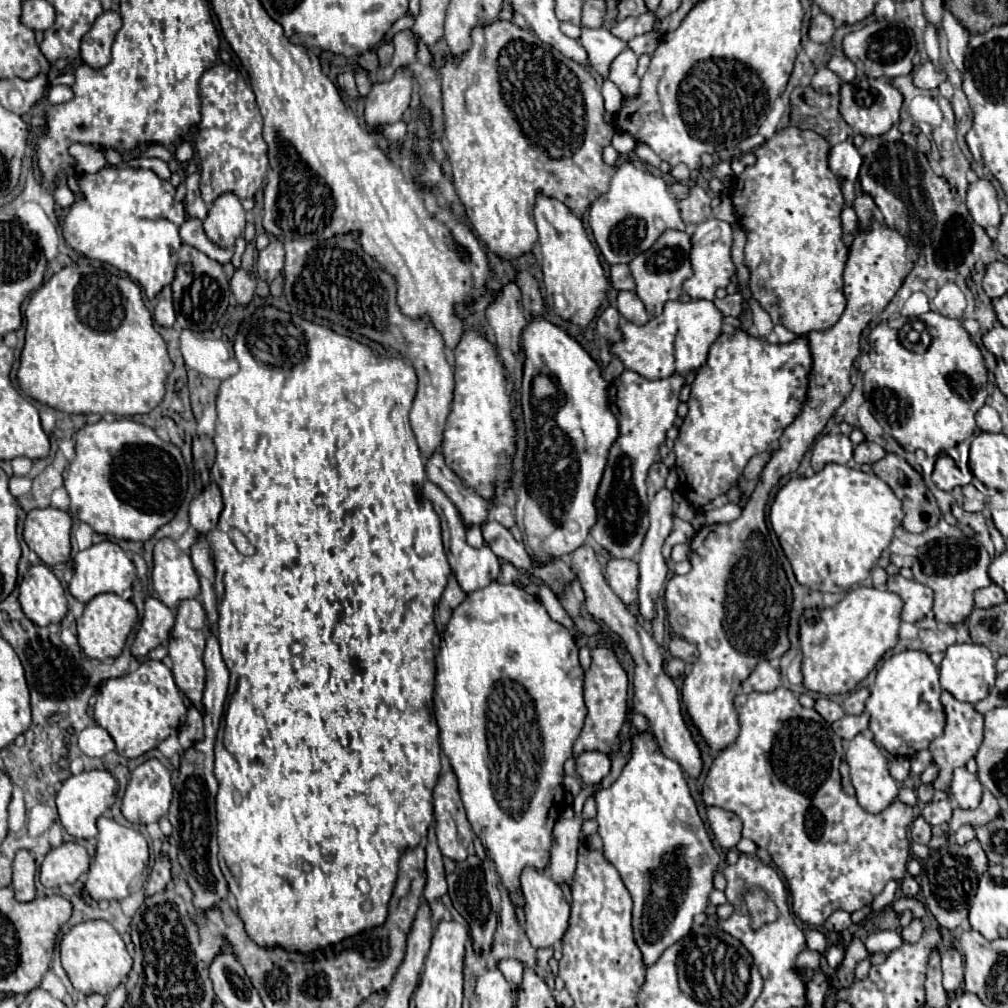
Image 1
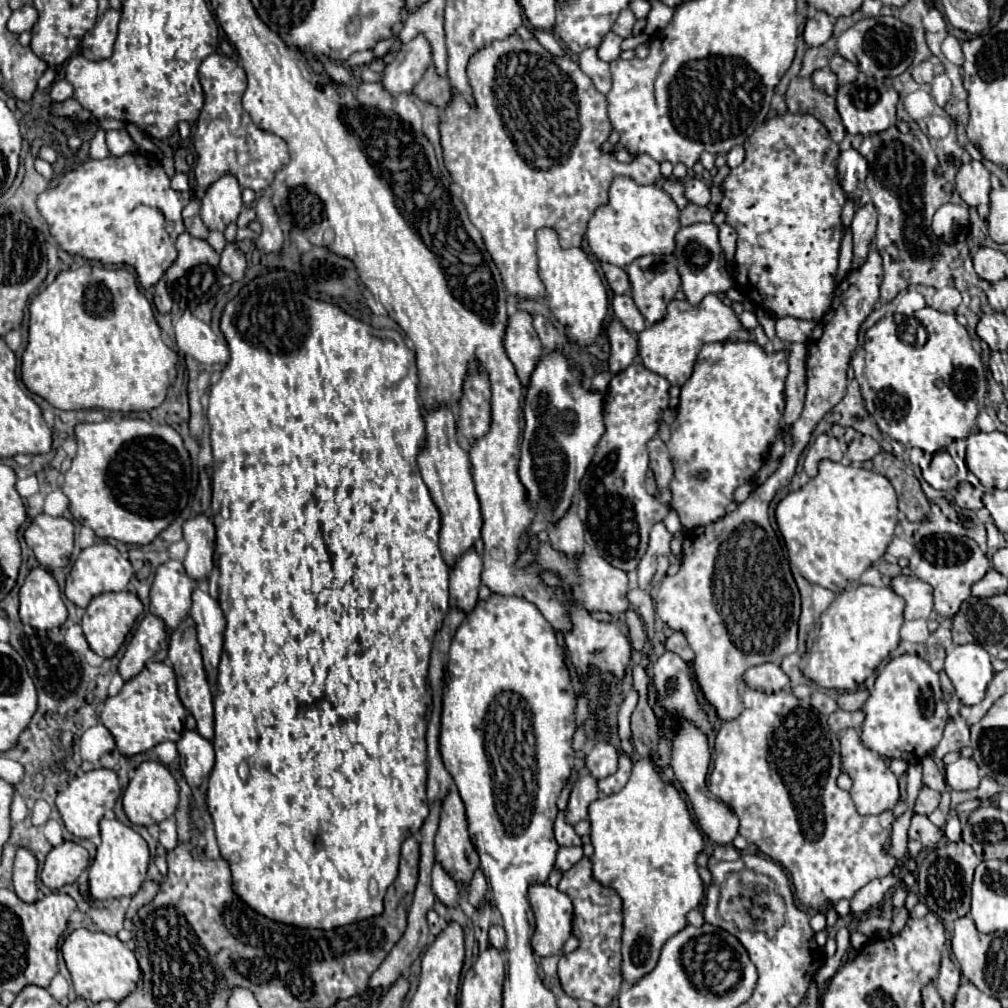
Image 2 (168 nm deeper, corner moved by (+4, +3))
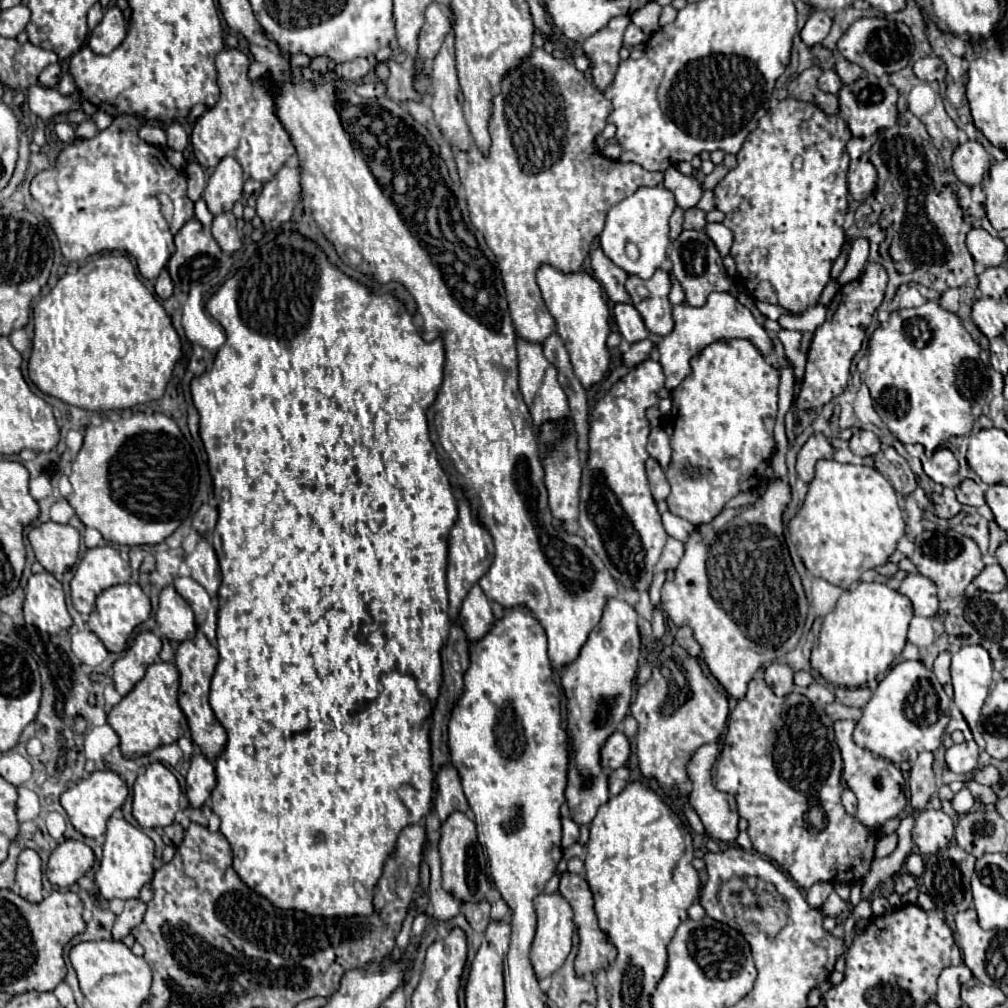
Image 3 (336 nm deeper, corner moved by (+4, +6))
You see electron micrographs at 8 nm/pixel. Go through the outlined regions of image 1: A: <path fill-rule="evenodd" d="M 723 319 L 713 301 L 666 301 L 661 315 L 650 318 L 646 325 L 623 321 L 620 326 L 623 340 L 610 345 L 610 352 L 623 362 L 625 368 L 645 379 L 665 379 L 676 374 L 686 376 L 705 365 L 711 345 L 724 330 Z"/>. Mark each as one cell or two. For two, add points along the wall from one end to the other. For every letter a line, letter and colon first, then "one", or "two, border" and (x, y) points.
A: one

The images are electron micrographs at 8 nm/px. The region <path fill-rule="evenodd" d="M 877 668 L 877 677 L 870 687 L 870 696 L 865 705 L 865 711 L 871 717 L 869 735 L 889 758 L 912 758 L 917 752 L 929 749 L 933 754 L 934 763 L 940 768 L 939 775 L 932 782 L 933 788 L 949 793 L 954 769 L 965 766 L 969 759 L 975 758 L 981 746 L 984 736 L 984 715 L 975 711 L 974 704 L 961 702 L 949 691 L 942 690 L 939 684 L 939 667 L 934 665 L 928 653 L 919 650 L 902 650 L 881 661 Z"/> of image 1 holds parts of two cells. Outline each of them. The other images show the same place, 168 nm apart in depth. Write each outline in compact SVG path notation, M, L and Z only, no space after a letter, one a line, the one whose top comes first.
M902 650L881 661L877 668L877 677L865 705L871 717L868 733L887 757L912 758L944 734L946 716L940 700L939 667L934 665L928 653Z
M942 690L940 700L946 716L944 734L938 737L937 740L933 740L928 749L933 754L934 763L940 768L939 775L932 782L933 788L937 791L949 793L954 769L965 766L969 759L975 758L981 746L984 736L984 715L980 715L978 711L975 711L974 704L955 699L949 691Z

